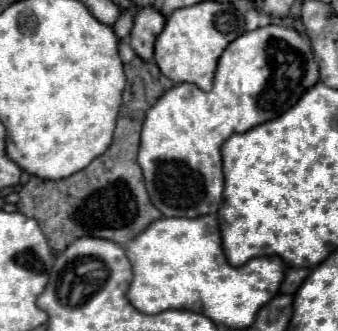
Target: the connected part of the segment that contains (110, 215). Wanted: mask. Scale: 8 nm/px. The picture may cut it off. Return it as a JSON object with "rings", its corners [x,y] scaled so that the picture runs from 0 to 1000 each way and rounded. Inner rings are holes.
{"rings":[[[396,172],[367,196],[373,215],[373,275],[361,329],[349,347],[337,426],[320,456],[278,480],[254,511],[178,541],[178,547],[130,547],[112,535],[89,535],[89,547],[59,571],[53,637],[83,656],[107,656],[142,734],[166,758],[189,758],[219,722],[237,716],[296,716],[337,728],[349,740],[379,740],[402,710],[414,710],[450,668],[473,662],[479,644],[438,607],[438,583],[426,571],[426,535],[414,523],[414,498],[402,486],[402,450],[414,438],[414,390],[432,353],[432,335],[467,305],[467,293],[503,269],[515,251],[491,239],[462,190],[420,184]],[[130,571],[130,589],[124,589]],[[136,571],[166,583],[136,589]]]}

